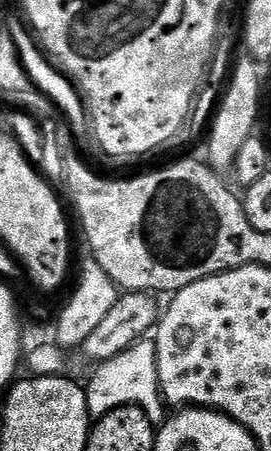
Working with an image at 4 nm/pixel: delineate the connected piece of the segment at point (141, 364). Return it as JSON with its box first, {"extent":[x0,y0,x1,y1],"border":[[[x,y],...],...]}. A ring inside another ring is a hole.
{"extent":[85,338,167,422],"border":[[[146,338],[131,345],[123,354],[115,354],[115,358],[100,361],[85,388],[87,406],[90,417],[106,416],[124,404],[134,404],[142,408],[152,420],[161,422],[166,419],[167,412],[163,407],[163,397],[159,378],[157,377],[157,345],[152,339]]]}

